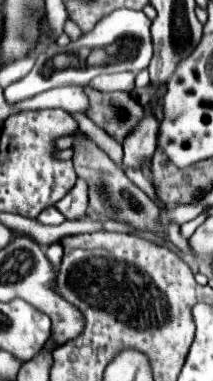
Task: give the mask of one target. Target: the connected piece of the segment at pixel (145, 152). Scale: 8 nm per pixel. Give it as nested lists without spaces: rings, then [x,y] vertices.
[[[146,110],[146,118],[124,140],[124,162],[128,166],[140,168],[146,158],[152,158],[156,150],[156,134],[158,134],[158,122]]]

